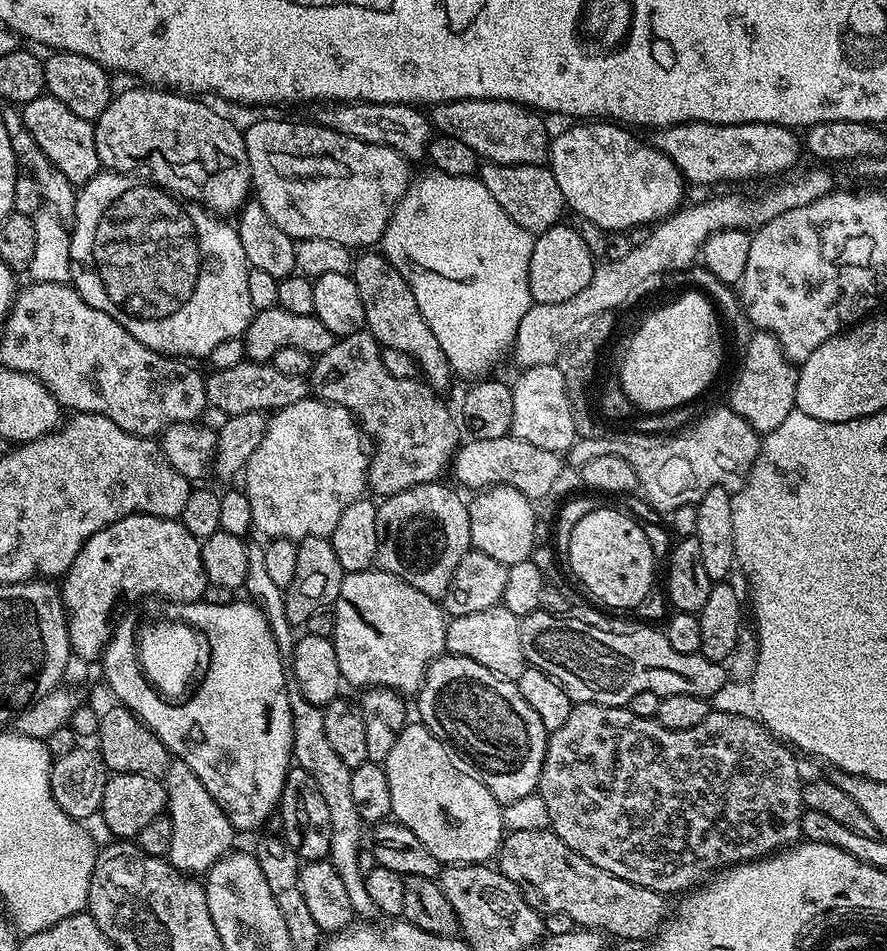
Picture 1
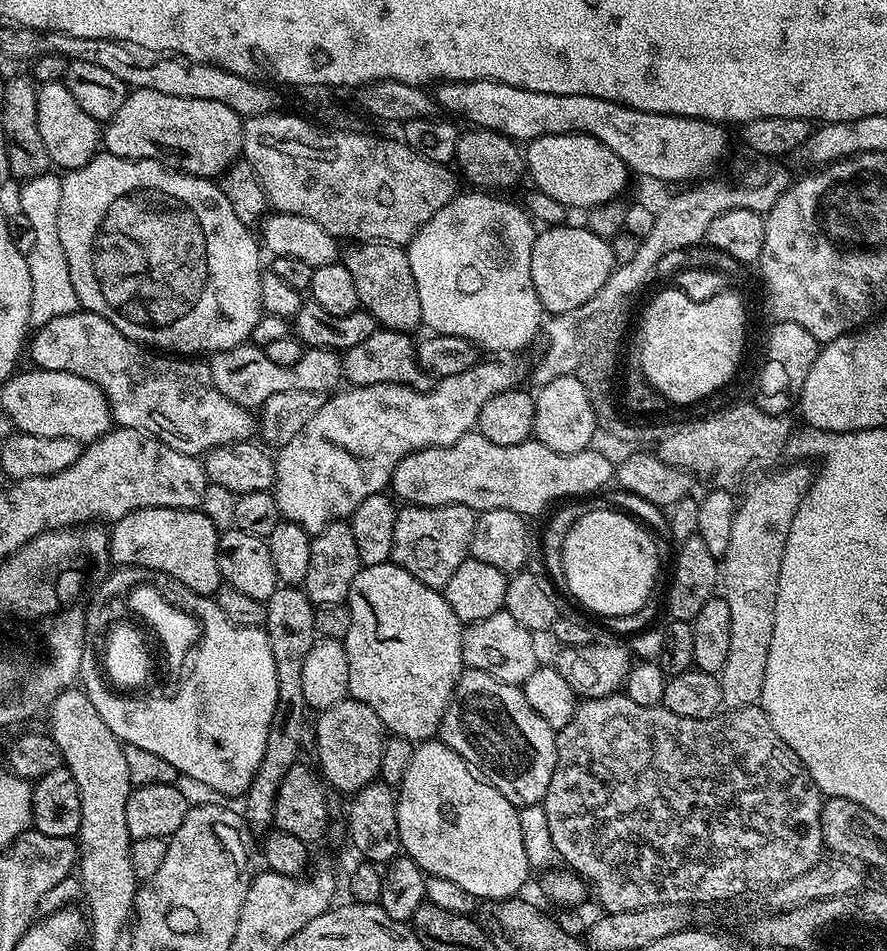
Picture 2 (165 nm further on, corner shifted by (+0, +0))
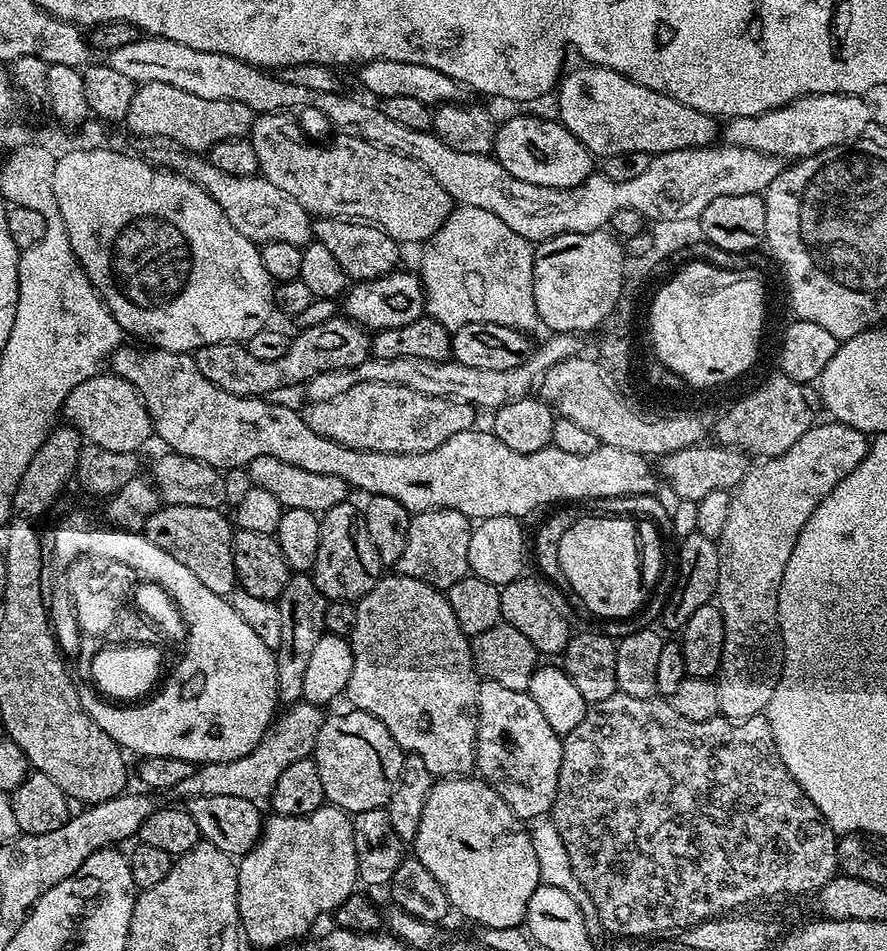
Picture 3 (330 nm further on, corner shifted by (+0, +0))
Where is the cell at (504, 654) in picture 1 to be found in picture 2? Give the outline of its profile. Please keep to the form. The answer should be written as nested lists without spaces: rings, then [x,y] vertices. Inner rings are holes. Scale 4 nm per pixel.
[[[502,610],[465,627],[462,634],[462,658],[467,667],[482,670],[482,674],[490,674],[490,678],[498,678],[498,682],[523,686],[526,678],[530,678],[530,674],[534,674],[538,667],[536,640],[537,637],[526,630],[522,622]]]

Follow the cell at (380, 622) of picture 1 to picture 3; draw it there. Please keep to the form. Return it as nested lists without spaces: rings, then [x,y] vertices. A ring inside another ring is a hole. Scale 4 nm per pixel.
[[[391,575],[381,578],[374,586],[374,590],[366,593],[356,604],[358,622],[350,637],[354,654],[354,670],[350,673],[346,700],[352,703],[349,705],[355,711],[365,712],[378,718],[378,722],[382,722],[382,726],[386,726],[386,730],[390,730],[394,742],[398,742],[401,750],[405,753],[418,754],[418,758],[422,758],[422,762],[426,762],[426,770],[430,770],[432,777],[447,778],[471,773],[476,768],[476,703],[482,680],[476,671],[476,664],[472,660],[470,637],[458,626],[458,618],[454,618],[454,610],[450,610],[448,597],[441,589],[432,588],[426,582],[415,580],[409,576]]]

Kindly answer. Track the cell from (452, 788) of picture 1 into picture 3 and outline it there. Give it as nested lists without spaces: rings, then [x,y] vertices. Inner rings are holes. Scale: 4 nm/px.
[[[472,774],[440,778],[433,783],[430,794],[422,806],[422,822],[414,841],[414,858],[442,882],[446,898],[468,920],[480,928],[519,928],[525,923],[527,903],[534,890],[542,883],[538,870],[538,857],[534,854],[532,833],[506,806],[503,798],[488,785],[487,780]]]

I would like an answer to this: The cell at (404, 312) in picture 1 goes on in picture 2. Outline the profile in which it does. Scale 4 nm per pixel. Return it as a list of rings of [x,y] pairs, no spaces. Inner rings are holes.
[[[352,242],[343,249],[342,262],[350,270],[350,278],[354,278],[360,308],[369,312],[381,329],[412,334],[416,327],[421,327],[422,302],[418,302],[418,286],[414,282],[414,270],[410,270],[410,258],[401,245]]]

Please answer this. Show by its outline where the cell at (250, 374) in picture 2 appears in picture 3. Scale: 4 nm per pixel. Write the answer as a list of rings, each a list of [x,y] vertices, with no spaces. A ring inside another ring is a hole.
[[[338,314],[333,320],[318,322],[318,326],[299,329],[295,334],[297,336],[291,337],[286,354],[282,354],[282,358],[274,358],[274,362],[254,358],[254,354],[250,354],[243,343],[233,342],[196,349],[196,365],[205,378],[214,382],[214,386],[230,394],[268,398],[273,395],[271,392],[280,392],[295,384],[307,385],[314,374],[322,374],[326,370],[346,370],[370,359],[372,341],[369,333],[355,320],[349,320],[343,315]]]

